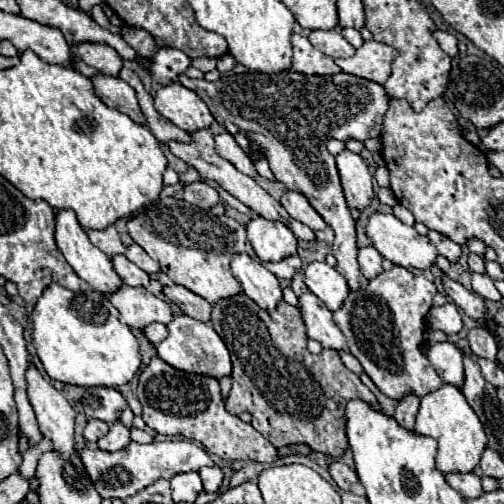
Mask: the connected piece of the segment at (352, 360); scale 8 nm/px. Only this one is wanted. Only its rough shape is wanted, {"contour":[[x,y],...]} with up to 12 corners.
{"contour":[[340,351],[344,365],[356,375],[362,373],[358,363],[350,351]]}

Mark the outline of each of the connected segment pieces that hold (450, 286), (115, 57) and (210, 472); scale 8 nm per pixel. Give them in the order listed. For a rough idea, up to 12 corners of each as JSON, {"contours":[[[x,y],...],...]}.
{"contours":[[[448,275],[440,277],[444,291],[472,319],[484,319],[484,299]],[[78,43],[76,55],[118,77],[122,57],[106,43]],[[202,467],[200,477],[206,493],[218,493],[222,469]]]}

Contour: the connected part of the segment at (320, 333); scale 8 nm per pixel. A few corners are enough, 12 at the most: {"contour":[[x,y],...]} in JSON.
{"contour":[[310,291],[298,309],[308,337],[322,347],[346,349],[332,313]]}

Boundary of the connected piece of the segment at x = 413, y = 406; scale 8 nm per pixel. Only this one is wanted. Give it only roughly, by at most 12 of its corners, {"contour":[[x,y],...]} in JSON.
{"contour":[[410,391],[398,401],[394,419],[414,429],[420,397]]}

